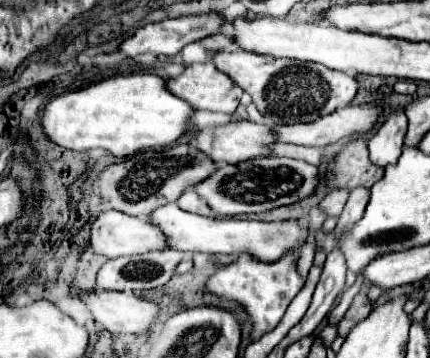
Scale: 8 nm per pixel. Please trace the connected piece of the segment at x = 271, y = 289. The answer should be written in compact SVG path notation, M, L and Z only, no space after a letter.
M241 254L235 264L229 264L227 268L211 274L211 278L207 282L207 292L245 306L245 310L249 312L249 316L253 320L251 338L257 340L267 330L271 330L279 324L287 306L291 304L295 294L303 288L303 284L305 284L305 280L297 274L297 268L295 268L295 254L289 254L273 264L265 264L249 254Z

